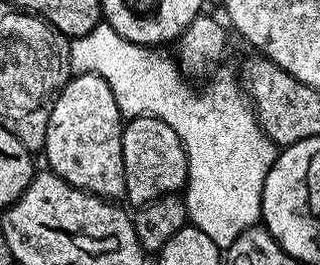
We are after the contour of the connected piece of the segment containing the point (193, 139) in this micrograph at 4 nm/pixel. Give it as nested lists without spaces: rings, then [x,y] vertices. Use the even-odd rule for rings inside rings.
[[[100,22],[91,33],[83,33],[83,37],[73,39],[68,44],[70,68],[79,75],[98,75],[111,85],[111,93],[115,93],[115,105],[119,105],[122,116],[126,120],[138,119],[141,115],[150,115],[162,119],[179,137],[189,162],[189,181],[183,191],[185,208],[189,210],[189,223],[203,229],[211,241],[222,249],[228,249],[239,237],[239,233],[248,227],[258,226],[261,219],[261,202],[263,201],[263,181],[267,181],[267,173],[277,159],[279,148],[265,136],[261,122],[257,120],[252,102],[236,78],[225,75],[214,81],[210,87],[196,91],[190,80],[182,75],[181,68],[172,58],[160,55],[160,50],[143,47],[139,43],[127,41],[127,37],[119,37],[115,29],[107,22]]]

